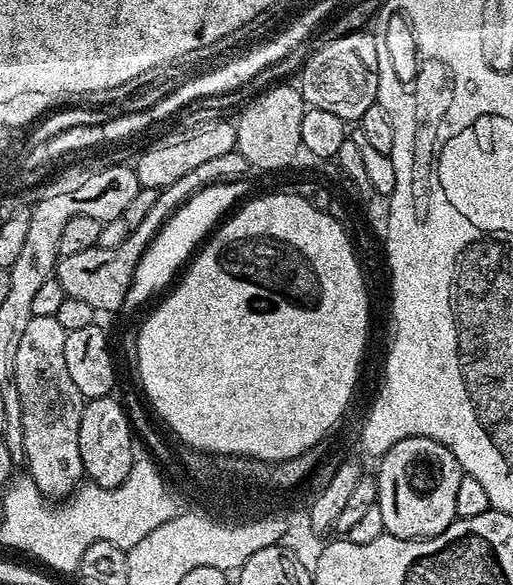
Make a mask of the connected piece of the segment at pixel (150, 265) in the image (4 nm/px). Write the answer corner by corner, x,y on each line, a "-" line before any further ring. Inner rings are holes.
243,178
236,182
220,182
200,189
190,200
186,201
164,222
147,246
146,252
139,258
135,266
131,286
124,297
125,309
136,308
146,303
154,294
165,291
191,259
195,250
205,241
211,230
243,199
250,190
249,179

